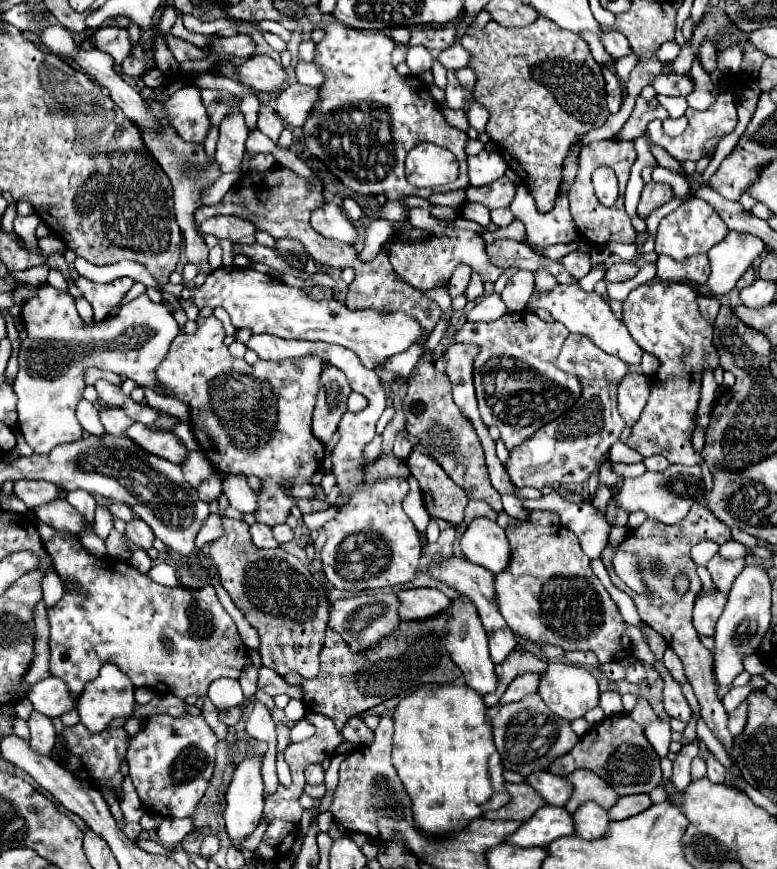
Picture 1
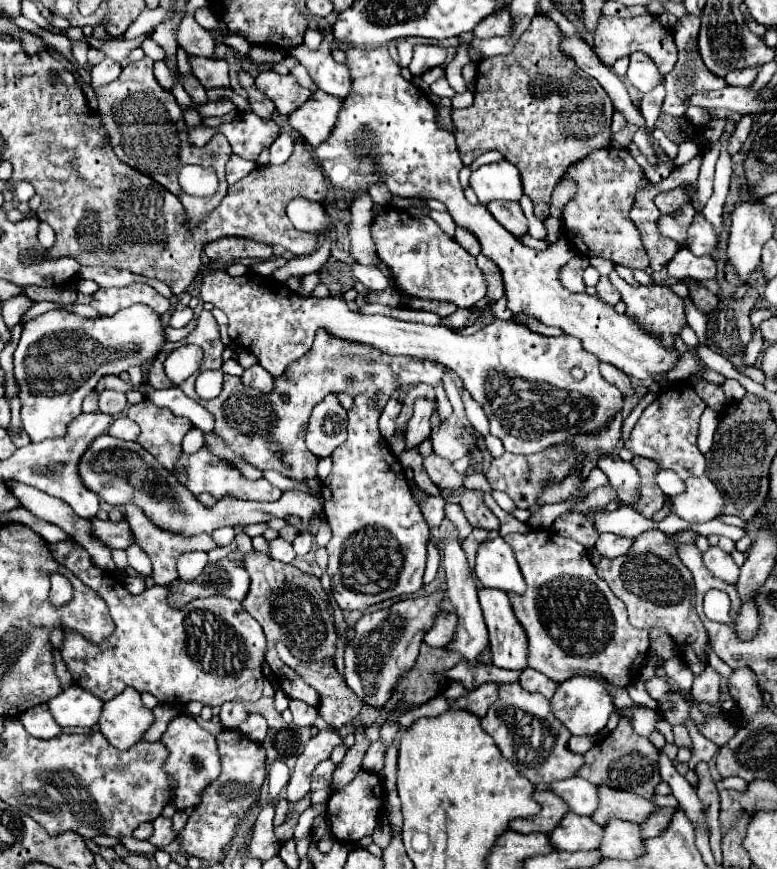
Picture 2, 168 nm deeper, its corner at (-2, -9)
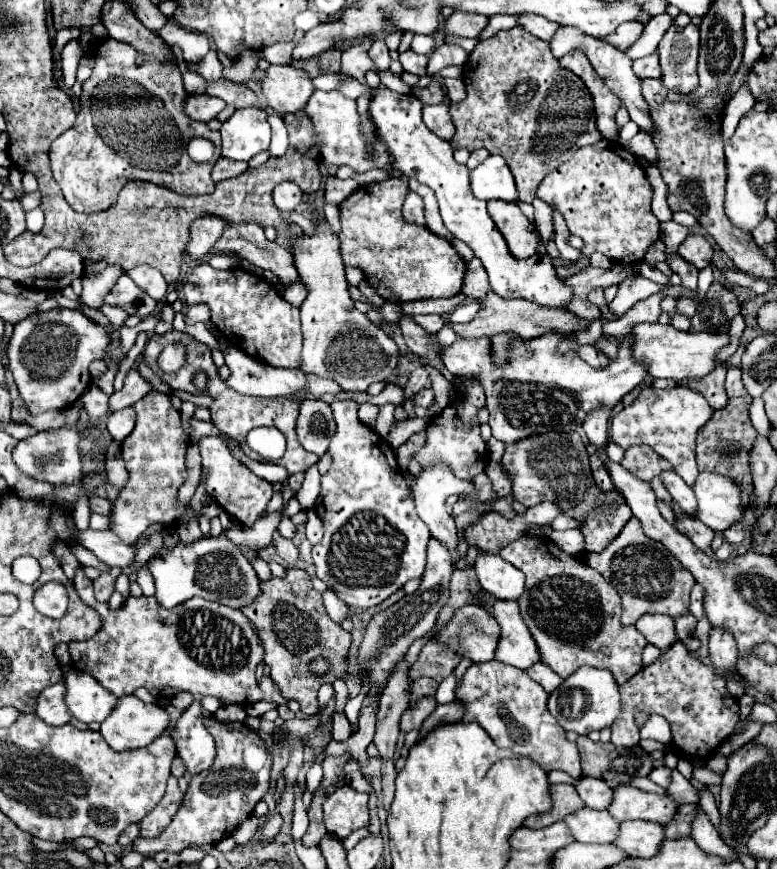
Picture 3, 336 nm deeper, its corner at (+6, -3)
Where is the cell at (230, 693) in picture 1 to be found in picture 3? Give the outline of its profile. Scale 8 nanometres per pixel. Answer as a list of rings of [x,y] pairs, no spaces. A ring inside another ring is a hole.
[[[222,705],[216,715],[214,715],[218,721],[244,721],[246,719],[246,711],[244,707],[238,707],[238,705]]]

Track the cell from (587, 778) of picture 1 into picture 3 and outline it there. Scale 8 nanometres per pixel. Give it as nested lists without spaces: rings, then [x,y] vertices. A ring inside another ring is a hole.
[[[620,785],[614,789],[614,799],[610,805],[610,815],[618,821],[642,819],[656,821],[664,825],[664,821],[672,821],[672,813],[676,813],[676,801],[668,793],[656,795],[646,793],[630,785]]]

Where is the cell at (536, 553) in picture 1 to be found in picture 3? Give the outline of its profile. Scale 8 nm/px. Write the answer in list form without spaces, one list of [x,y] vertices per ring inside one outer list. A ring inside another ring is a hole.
[[[520,537],[506,545],[500,557],[526,575],[526,589],[518,599],[520,613],[540,647],[542,663],[562,679],[582,665],[590,665],[612,671],[622,685],[642,669],[646,639],[634,625],[624,627],[620,623],[620,595],[596,569],[578,557],[566,555],[550,539],[538,537]]]

